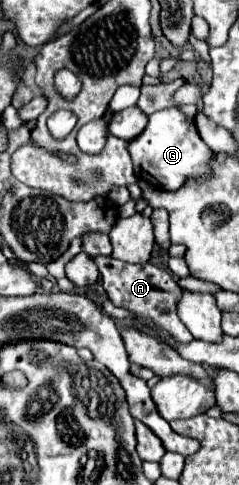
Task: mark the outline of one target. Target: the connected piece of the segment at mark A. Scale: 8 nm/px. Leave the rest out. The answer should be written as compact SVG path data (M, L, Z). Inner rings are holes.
M94 257L94 263L98 265L98 271L102 277L102 287L108 293L108 299L116 307L126 307L126 309L138 313L142 319L150 319L158 327L166 329L176 341L189 343L194 339L187 327L182 325L180 317L176 315L176 303L178 303L182 291L168 271L164 271L152 263L130 265L130 263L112 259L112 257Z

